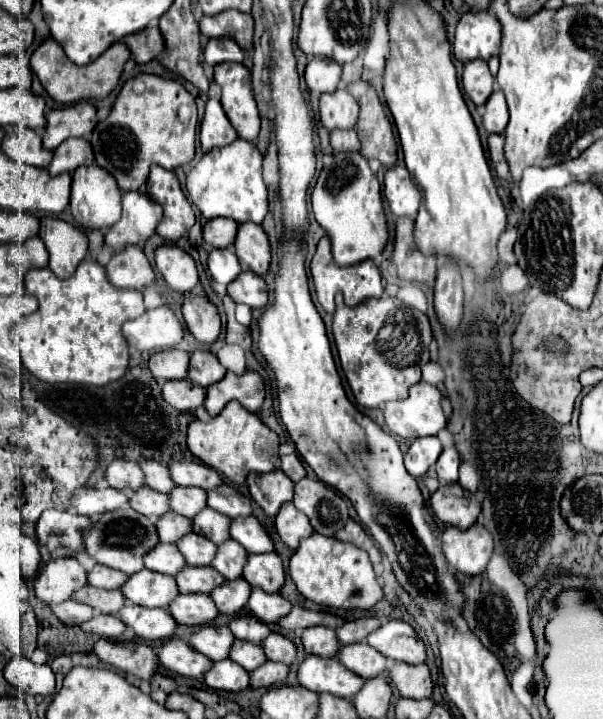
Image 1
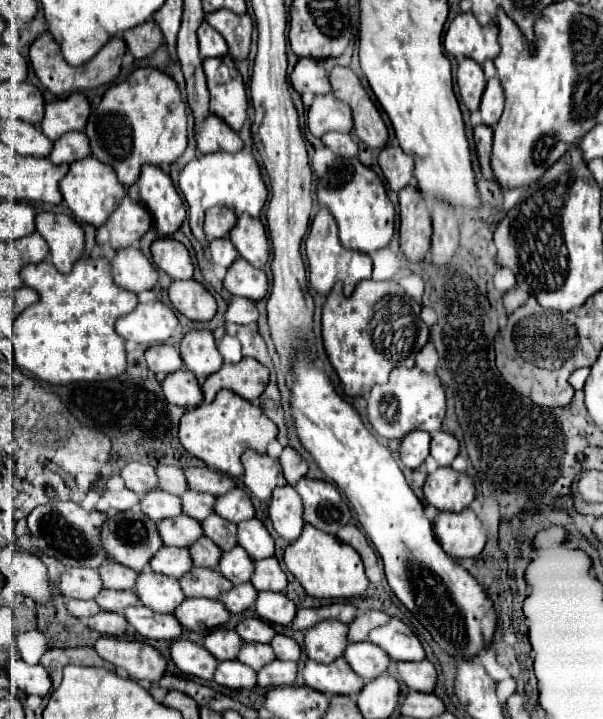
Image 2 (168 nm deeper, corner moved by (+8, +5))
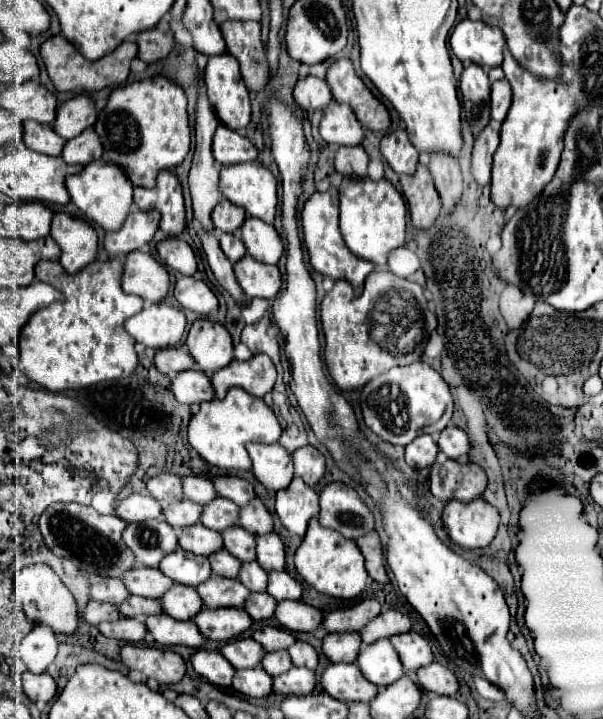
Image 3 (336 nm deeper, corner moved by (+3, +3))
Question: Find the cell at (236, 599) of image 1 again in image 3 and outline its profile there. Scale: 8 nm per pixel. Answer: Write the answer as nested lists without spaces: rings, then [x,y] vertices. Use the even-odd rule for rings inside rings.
[[[251,593],[245,599],[245,603],[243,603],[241,609],[245,609],[251,615],[251,619],[261,621],[261,619],[267,619],[267,617],[273,615],[275,603],[277,601],[271,599],[271,595],[267,595],[267,593]]]

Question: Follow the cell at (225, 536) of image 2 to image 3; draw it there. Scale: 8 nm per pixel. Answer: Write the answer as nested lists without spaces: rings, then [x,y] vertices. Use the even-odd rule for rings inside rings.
[[[227,527],[223,533],[223,547],[241,561],[255,559],[255,535],[247,533],[243,527]]]

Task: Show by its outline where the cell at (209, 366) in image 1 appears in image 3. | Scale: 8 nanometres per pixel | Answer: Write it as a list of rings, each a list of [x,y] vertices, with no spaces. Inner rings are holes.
[[[197,319],[185,341],[187,351],[197,363],[197,369],[211,375],[233,361],[233,341],[229,331],[213,321]]]

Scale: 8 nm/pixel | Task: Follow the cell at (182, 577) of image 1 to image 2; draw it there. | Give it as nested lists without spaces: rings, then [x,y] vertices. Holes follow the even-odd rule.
[[[194,567],[180,579],[180,587],[186,593],[186,597],[220,599],[222,593],[232,589],[232,583],[226,577],[222,577],[222,573],[218,573],[216,569]]]

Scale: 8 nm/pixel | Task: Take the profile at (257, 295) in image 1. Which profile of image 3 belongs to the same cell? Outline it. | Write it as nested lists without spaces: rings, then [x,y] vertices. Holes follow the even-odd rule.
[[[245,255],[241,261],[233,265],[233,269],[243,293],[249,299],[253,297],[273,299],[281,289],[281,273],[277,265],[265,265]]]

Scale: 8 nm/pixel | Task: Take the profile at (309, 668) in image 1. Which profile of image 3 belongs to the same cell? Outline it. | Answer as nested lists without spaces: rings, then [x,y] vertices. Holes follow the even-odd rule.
[[[355,663],[329,665],[321,675],[321,687],[339,701],[369,703],[377,695],[377,685],[367,681]]]

